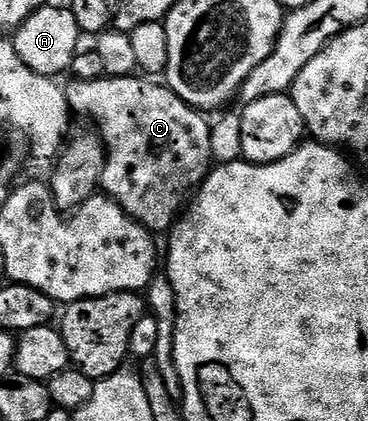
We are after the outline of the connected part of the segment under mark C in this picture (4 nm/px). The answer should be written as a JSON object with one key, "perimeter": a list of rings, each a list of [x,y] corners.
{"perimeter":[[[133,75],[130,77],[110,77],[102,76],[93,81],[77,81],[75,79],[69,80],[66,85],[66,92],[68,94],[68,106],[72,108],[73,114],[77,118],[93,117],[96,120],[95,128],[100,134],[101,141],[104,142],[104,170],[100,176],[100,189],[103,190],[107,196],[112,200],[117,201],[120,206],[126,211],[126,215],[130,215],[138,223],[142,223],[148,229],[152,230],[153,234],[161,235],[167,234],[172,226],[176,224],[178,218],[181,216],[182,210],[189,204],[190,198],[195,194],[196,190],[204,182],[204,178],[208,176],[210,170],[214,165],[214,158],[212,156],[212,131],[213,126],[208,125],[208,121],[203,112],[199,109],[193,109],[192,106],[187,105],[173,89],[169,89],[167,84],[160,83],[155,85],[155,80],[145,79],[140,75]]]}

